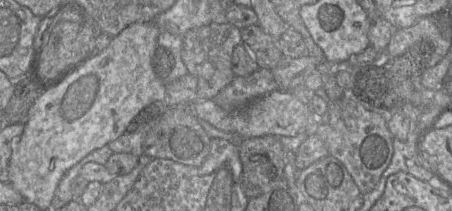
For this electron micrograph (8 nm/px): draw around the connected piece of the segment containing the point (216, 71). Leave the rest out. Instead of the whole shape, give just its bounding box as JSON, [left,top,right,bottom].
[182,23,242,101]

